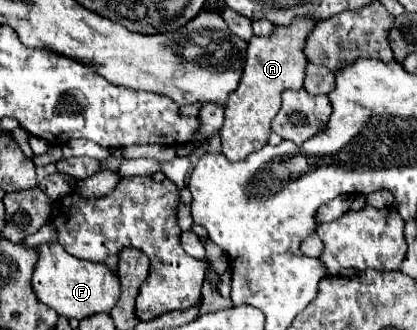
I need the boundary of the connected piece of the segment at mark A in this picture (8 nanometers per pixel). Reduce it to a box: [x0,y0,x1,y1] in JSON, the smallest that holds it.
[221,19,317,159]

